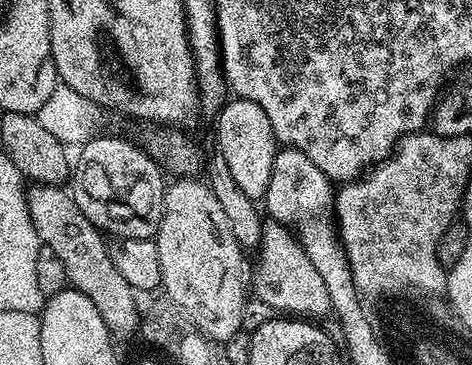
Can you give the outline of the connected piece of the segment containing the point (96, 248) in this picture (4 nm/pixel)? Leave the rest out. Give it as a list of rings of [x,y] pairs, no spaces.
[[[35,185],[30,188],[27,207],[40,244],[53,249],[53,253],[61,257],[68,284],[93,301],[112,336],[119,340],[129,338],[134,331],[136,334],[141,327],[141,306],[135,300],[137,292],[125,277],[121,277],[121,273],[117,273],[112,252],[107,252],[108,240],[104,232],[93,226],[81,209],[77,209],[75,198],[59,185]]]

